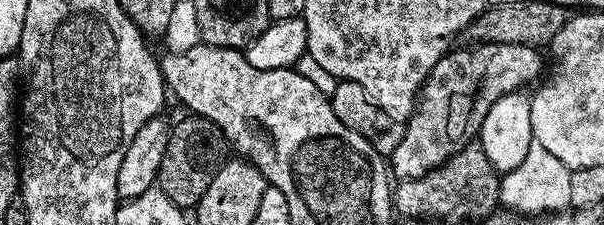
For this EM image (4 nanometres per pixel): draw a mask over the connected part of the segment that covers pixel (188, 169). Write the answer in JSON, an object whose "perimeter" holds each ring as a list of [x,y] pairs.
{"perimeter":[[[198,117],[186,118],[172,126],[169,145],[165,145],[165,157],[161,160],[157,187],[178,207],[191,209],[201,201],[205,189],[209,189],[209,181],[213,181],[228,158],[229,144],[216,123]]]}

